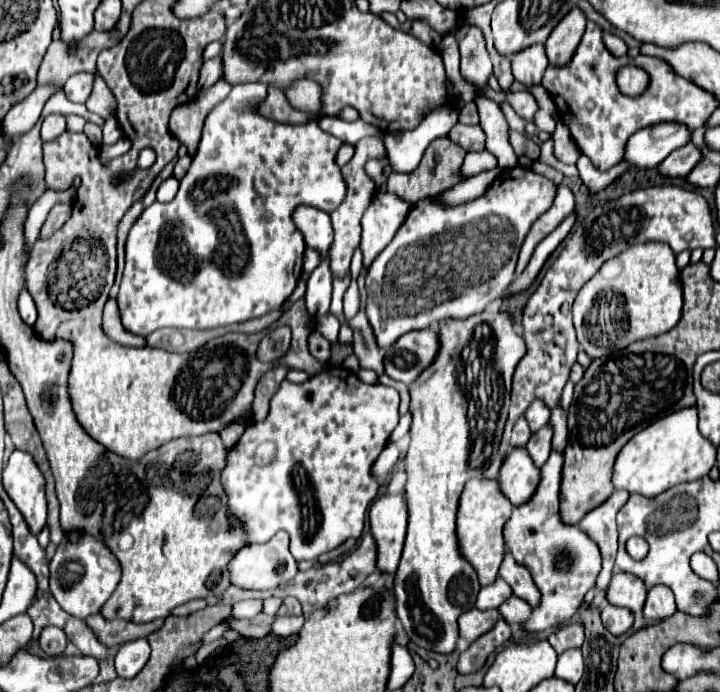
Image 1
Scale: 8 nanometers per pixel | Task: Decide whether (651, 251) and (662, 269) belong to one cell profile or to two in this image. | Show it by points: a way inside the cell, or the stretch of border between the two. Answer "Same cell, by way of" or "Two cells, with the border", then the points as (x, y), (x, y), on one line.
Same cell, by way of (661, 260)

